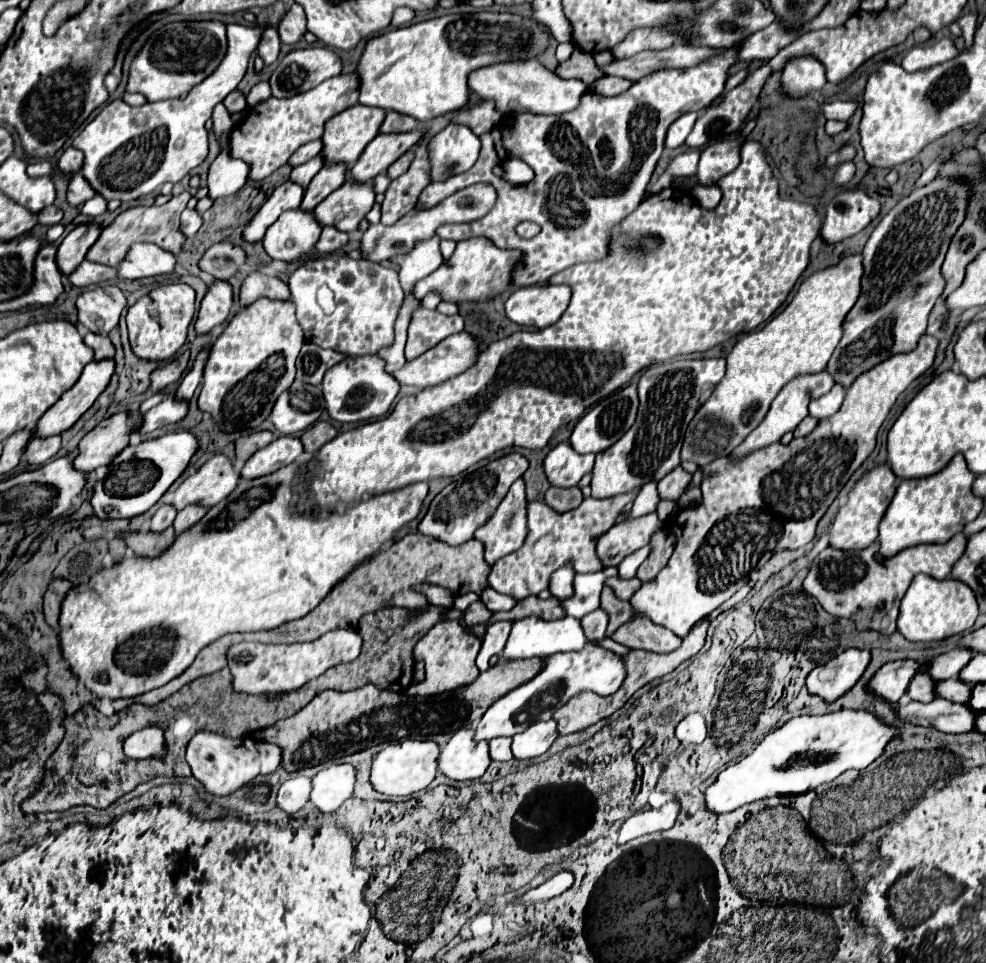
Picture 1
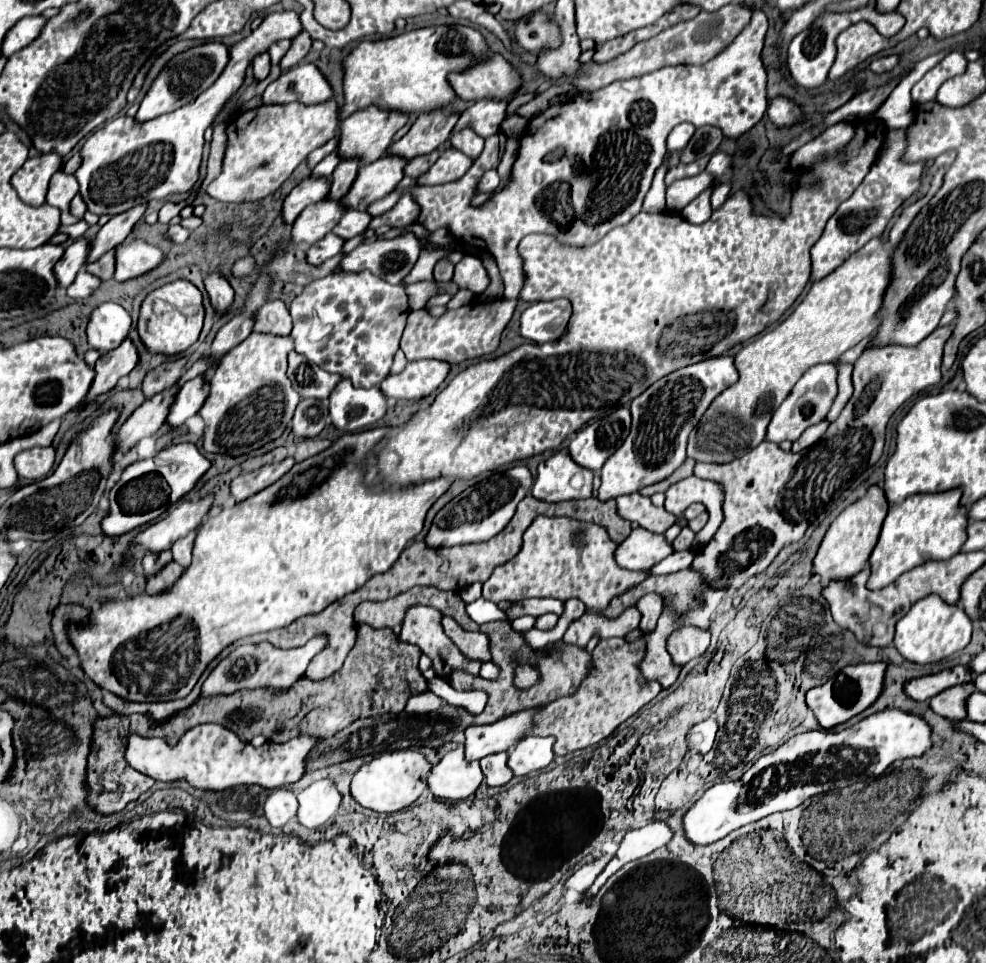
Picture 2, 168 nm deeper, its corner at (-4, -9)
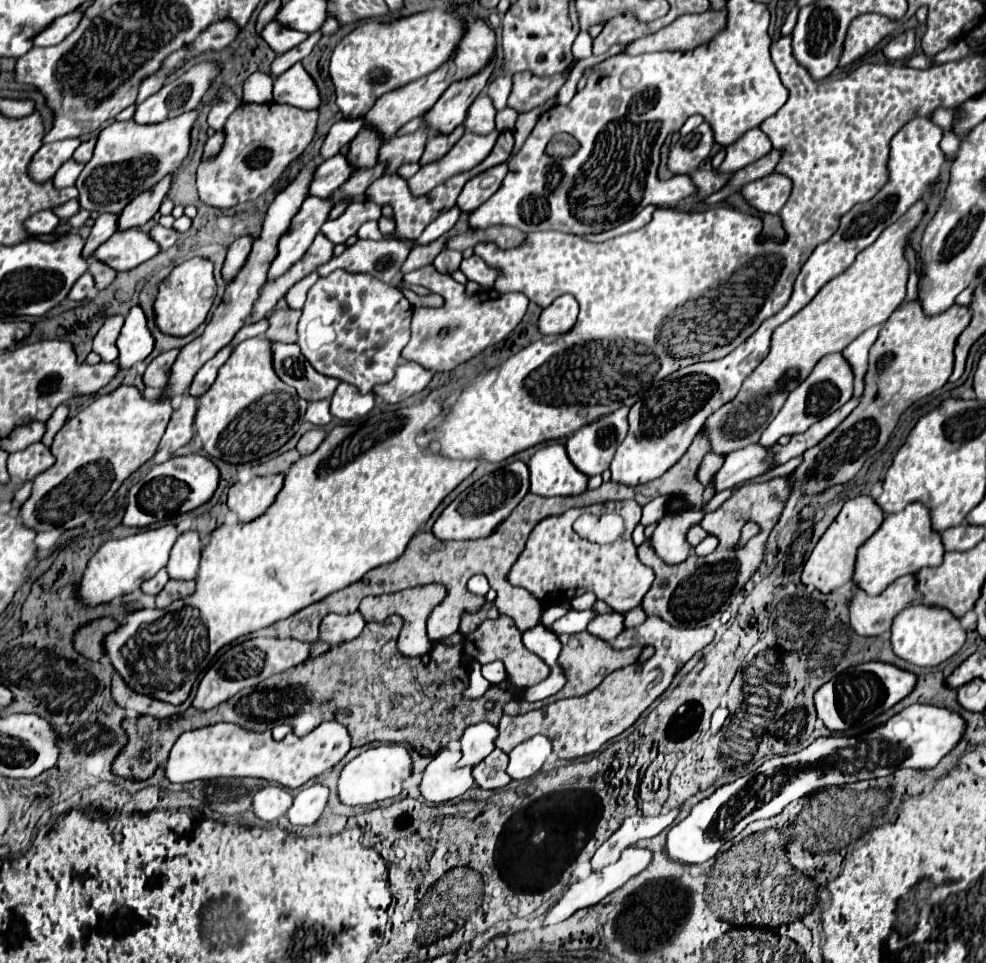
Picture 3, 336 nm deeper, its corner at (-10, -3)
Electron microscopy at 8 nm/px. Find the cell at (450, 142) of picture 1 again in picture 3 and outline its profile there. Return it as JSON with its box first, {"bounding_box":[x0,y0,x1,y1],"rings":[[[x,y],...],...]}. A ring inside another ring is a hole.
{"bounding_box":[464,93,496,135],"rings":[[[480,93],[476,97],[476,101],[470,105],[464,127],[466,127],[466,131],[478,133],[478,135],[488,135],[490,131],[494,131],[494,117],[496,117],[496,109],[494,109],[492,99],[486,93]]]}

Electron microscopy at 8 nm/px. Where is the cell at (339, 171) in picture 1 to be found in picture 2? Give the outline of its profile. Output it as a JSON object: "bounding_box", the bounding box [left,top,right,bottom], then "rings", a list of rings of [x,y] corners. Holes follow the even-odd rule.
{"bounding_box":[326,159,360,199],"rings":[[[342,159],[340,165],[334,169],[332,173],[332,179],[330,179],[330,189],[328,189],[328,195],[326,199],[342,199],[350,185],[354,183],[356,179],[356,173],[358,173],[358,165],[360,161],[358,159]]]}

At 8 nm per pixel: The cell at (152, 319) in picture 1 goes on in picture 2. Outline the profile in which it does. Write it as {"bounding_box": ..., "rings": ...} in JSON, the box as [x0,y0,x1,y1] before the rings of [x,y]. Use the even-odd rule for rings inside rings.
{"bounding_box":[138,279,204,357],"rings":[[[179,279],[148,293],[138,317],[138,335],[150,353],[172,357],[180,355],[198,341],[202,319],[204,319],[202,293],[192,283]]]}

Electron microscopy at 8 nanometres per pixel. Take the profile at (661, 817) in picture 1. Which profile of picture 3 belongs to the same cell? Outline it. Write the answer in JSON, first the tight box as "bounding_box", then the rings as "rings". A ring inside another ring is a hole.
{"bounding_box":[542,847,652,925],"rings":[[[636,847],[624,849],[622,855],[620,855],[620,859],[618,859],[616,863],[606,865],[606,867],[602,867],[600,871],[592,871],[586,879],[572,883],[572,885],[566,889],[566,893],[558,899],[558,903],[546,913],[542,925],[556,925],[556,923],[568,919],[570,915],[574,915],[578,909],[586,909],[586,907],[592,907],[592,905],[600,903],[606,895],[614,893],[614,891],[620,889],[628,879],[632,879],[634,875],[638,875],[638,873],[650,863],[650,859],[652,859],[652,853],[650,853],[648,849],[636,849]]]}

